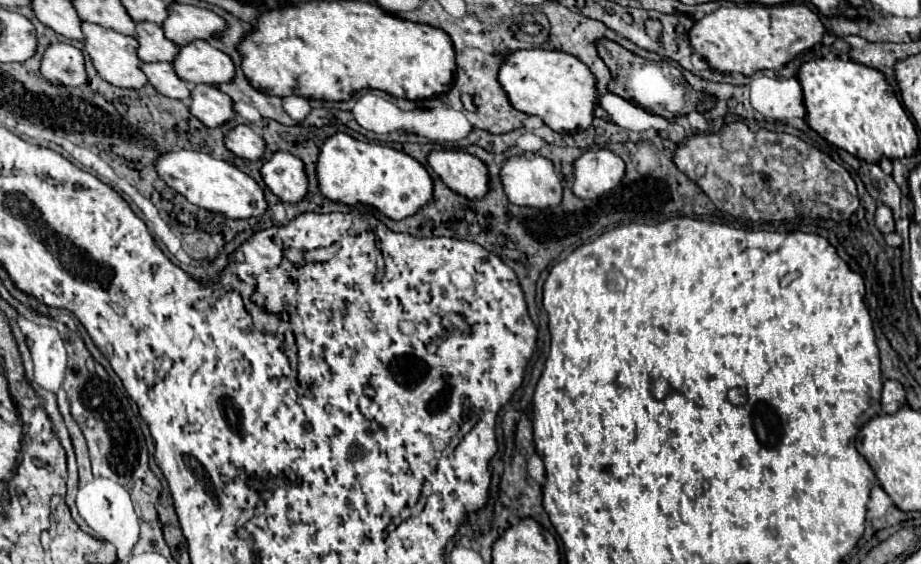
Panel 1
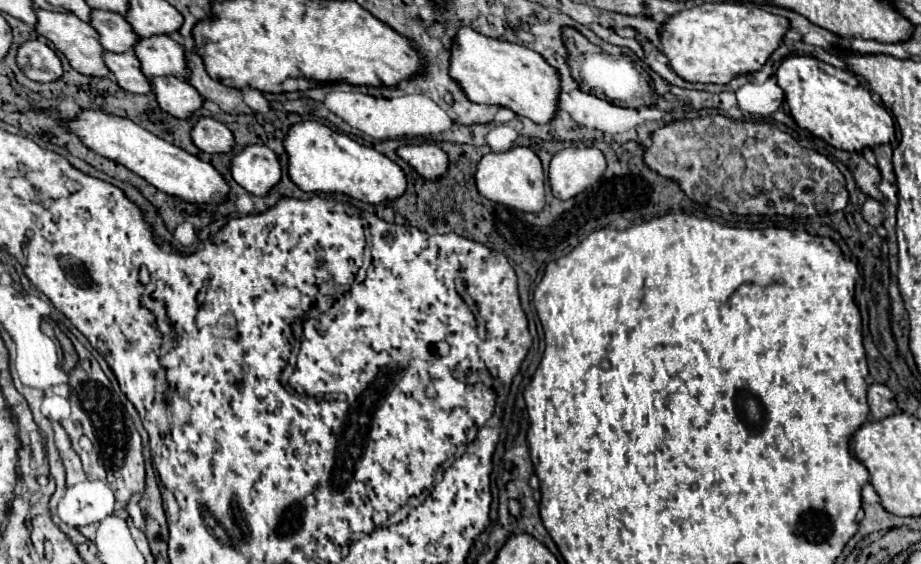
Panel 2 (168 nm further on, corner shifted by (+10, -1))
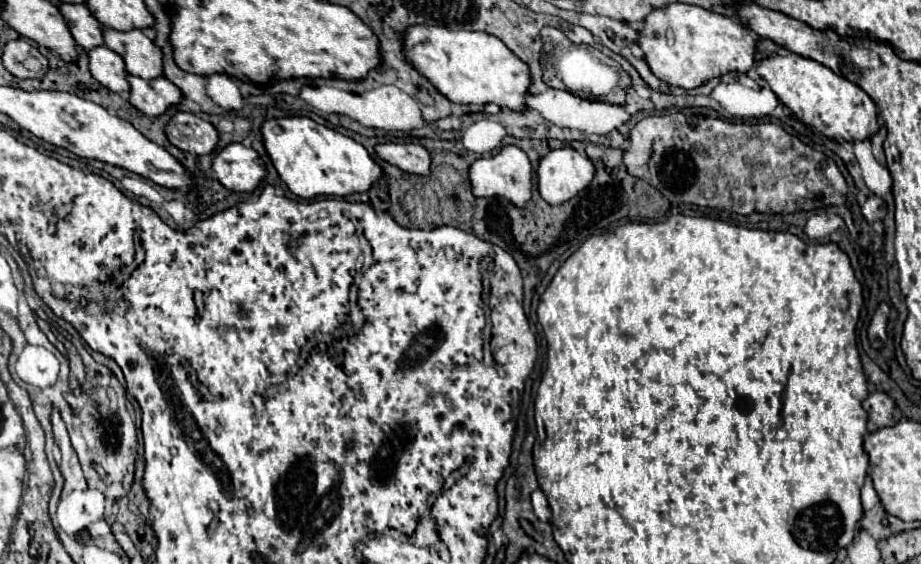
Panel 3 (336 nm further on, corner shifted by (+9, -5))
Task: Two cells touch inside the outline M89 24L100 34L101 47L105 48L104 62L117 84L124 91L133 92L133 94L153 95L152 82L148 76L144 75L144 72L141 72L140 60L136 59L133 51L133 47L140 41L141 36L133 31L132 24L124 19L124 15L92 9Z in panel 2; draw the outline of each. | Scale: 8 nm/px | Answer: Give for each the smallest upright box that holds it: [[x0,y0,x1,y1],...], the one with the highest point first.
[[89,9,141,54],[104,51,153,95]]

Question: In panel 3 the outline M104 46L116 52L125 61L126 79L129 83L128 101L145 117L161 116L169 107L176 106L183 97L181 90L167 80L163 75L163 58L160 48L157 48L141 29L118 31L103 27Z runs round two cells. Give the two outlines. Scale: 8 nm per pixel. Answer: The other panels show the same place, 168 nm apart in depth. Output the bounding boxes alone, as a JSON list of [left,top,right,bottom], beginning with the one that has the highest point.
[[102,27,163,80],[126,73,184,117]]

